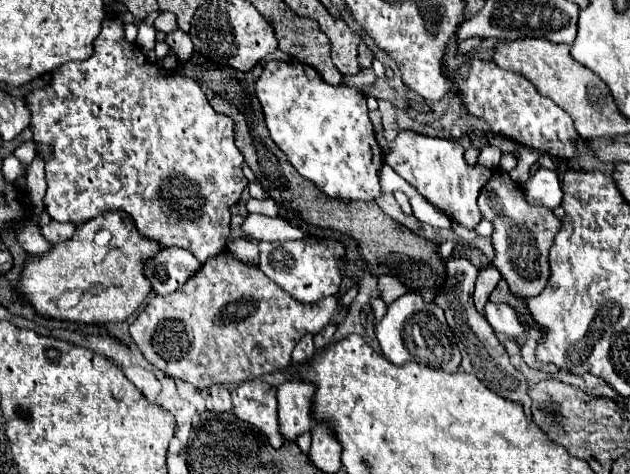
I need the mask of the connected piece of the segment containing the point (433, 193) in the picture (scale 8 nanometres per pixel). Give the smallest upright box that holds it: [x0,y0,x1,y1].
[385,130,491,228]

